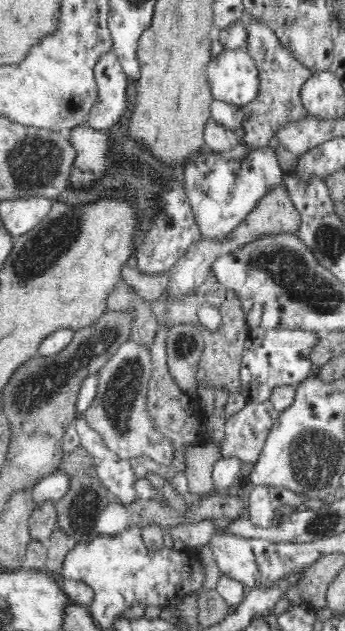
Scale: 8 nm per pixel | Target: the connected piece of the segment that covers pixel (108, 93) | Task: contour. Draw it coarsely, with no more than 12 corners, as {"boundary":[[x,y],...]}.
{"boundary":[[113,52],[96,69],[101,102],[87,116],[107,132],[127,111],[127,76]]}

